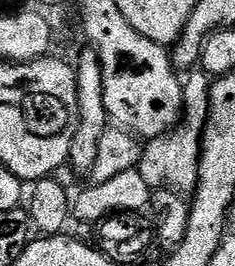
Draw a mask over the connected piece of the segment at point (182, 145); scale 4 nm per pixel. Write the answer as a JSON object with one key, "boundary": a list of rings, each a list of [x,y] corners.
{"boundary":[[[202,70],[191,71],[183,81],[180,124],[160,137],[149,139],[139,153],[136,172],[151,189],[173,189],[181,194],[193,193],[198,185],[202,132],[210,111],[211,77]]]}

